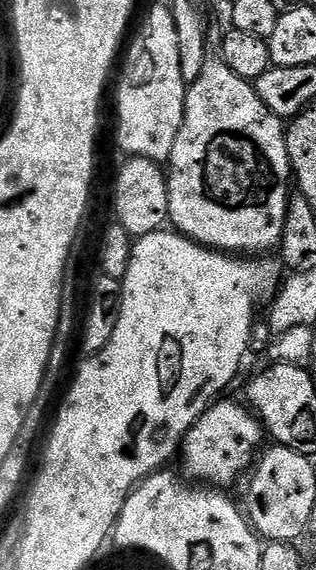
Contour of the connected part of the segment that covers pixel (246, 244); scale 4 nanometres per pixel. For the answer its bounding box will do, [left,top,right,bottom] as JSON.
[167,56,291,255]

